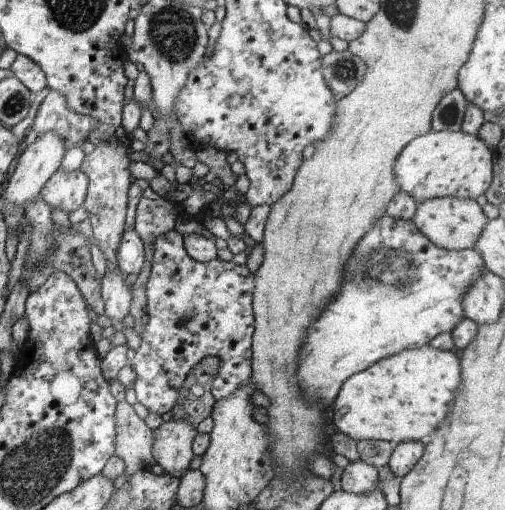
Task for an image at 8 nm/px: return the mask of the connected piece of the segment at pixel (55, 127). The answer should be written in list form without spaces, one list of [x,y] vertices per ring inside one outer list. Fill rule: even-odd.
[[[52,91],[37,109],[33,125],[27,130],[27,140],[37,139],[45,133],[55,133],[63,142],[66,152],[84,145],[98,127],[92,116],[74,113],[67,108],[65,99]]]

